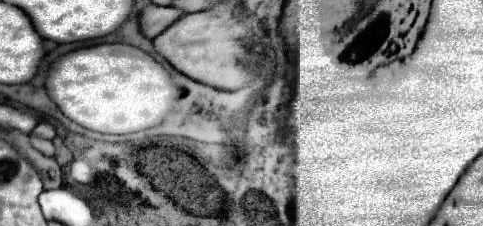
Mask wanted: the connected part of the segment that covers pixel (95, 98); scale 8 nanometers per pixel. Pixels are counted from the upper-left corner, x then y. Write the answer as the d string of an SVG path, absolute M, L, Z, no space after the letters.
M100 43L62 55L52 63L46 91L60 111L98 133L136 133L164 123L180 97L170 73L146 51L126 43Z

